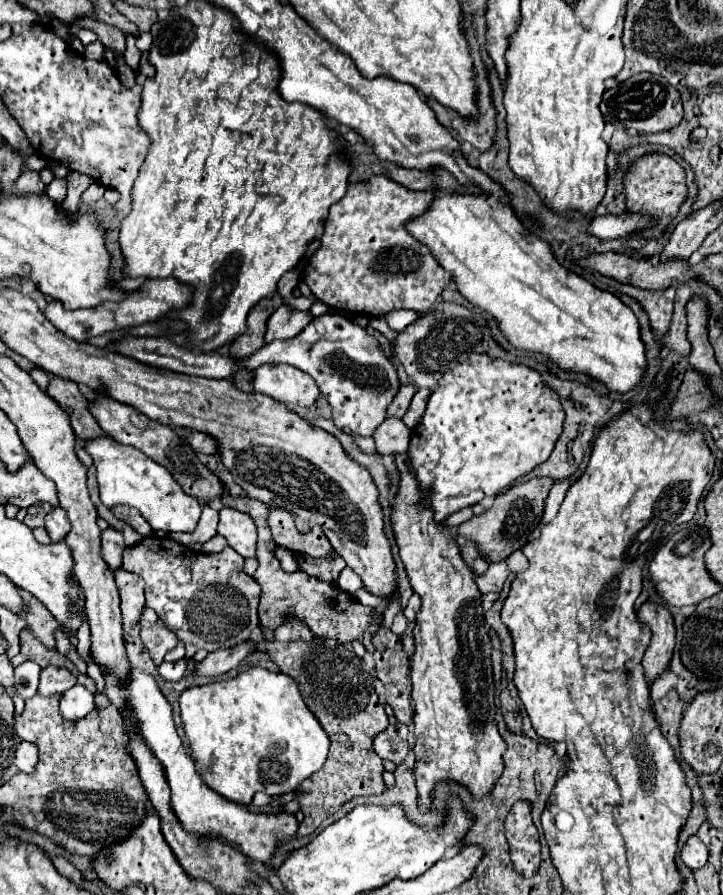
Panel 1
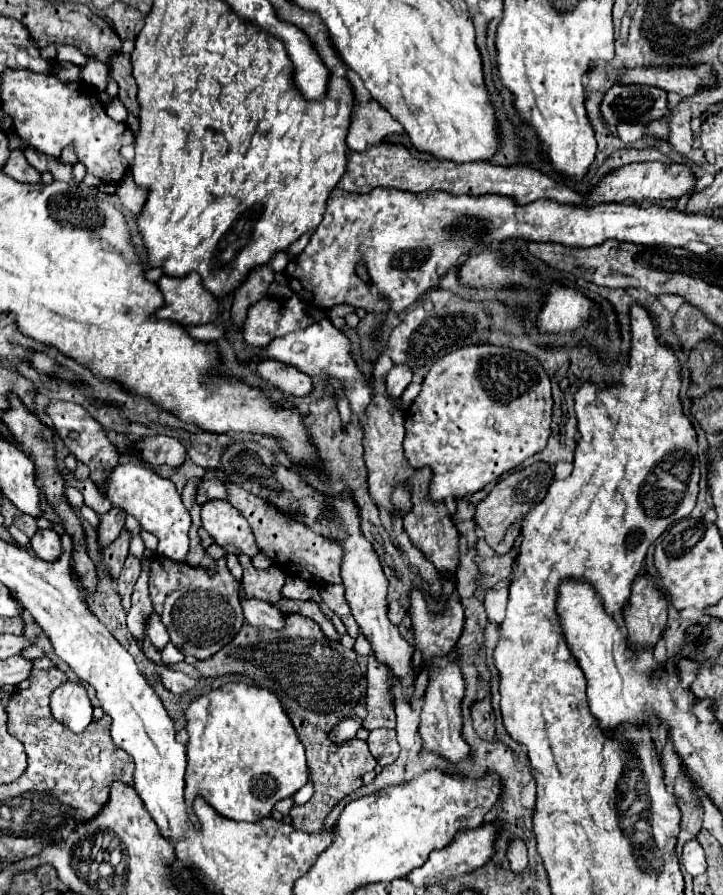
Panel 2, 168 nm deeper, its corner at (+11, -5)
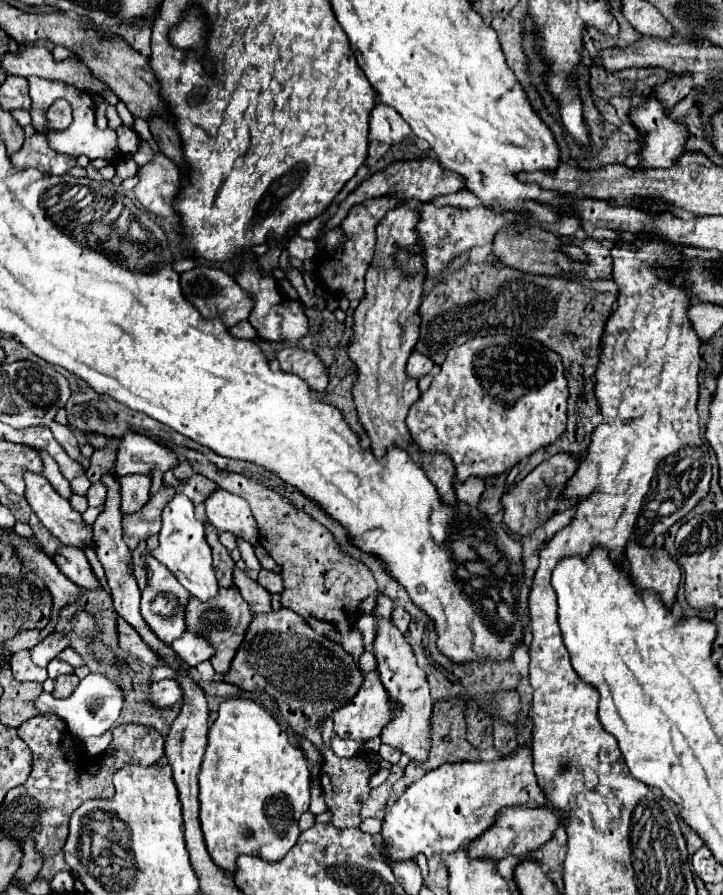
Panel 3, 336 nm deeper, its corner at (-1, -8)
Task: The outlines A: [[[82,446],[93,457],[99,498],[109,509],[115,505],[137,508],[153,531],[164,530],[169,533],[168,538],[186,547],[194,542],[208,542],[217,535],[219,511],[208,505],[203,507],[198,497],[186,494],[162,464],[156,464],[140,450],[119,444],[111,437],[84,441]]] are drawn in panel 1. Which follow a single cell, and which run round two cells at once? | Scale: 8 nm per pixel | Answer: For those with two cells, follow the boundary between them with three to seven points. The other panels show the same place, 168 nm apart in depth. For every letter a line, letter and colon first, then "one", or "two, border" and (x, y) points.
A: two, border (202, 506), (198, 521), (192, 531), (173, 531), (169, 533)

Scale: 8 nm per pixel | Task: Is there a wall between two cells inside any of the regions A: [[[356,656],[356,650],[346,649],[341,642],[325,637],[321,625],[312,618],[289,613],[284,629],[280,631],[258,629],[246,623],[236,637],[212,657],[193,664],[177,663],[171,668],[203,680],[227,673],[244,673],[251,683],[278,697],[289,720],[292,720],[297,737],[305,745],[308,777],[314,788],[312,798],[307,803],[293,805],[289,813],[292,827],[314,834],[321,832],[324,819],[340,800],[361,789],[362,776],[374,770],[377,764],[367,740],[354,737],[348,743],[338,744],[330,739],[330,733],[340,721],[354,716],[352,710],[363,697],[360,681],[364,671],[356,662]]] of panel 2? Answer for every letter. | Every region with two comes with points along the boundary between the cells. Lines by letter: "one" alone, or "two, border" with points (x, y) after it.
A: one

